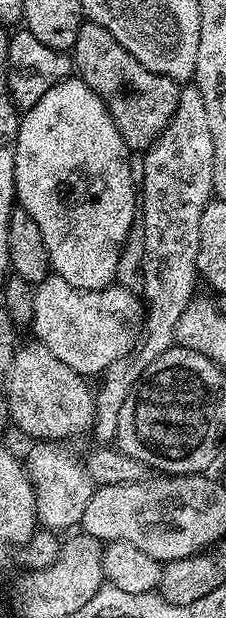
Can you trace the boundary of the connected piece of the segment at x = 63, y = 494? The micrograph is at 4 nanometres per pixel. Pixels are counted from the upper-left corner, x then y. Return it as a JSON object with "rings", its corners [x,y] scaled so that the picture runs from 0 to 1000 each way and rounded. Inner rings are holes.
{"rings":[[[150,714],[128,720],[133,731],[106,736],[106,754],[133,770],[133,783],[150,786],[173,848],[199,858],[243,862],[341,854],[372,837],[372,824],[389,824],[389,811],[425,793],[420,783],[403,782],[372,761],[367,744],[345,744],[292,725],[305,722],[257,714]]]}

